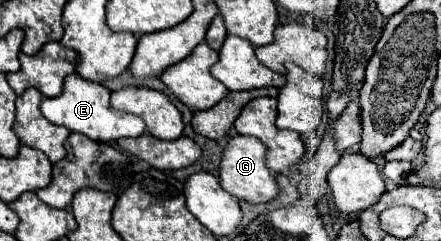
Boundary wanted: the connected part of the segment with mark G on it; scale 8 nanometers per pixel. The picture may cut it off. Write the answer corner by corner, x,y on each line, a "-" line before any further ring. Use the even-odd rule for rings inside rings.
234,136
228,140
224,158
220,164
220,184
226,192
250,204
264,204
274,200
280,194
276,176
266,166
266,146
260,144
260,140
250,136

